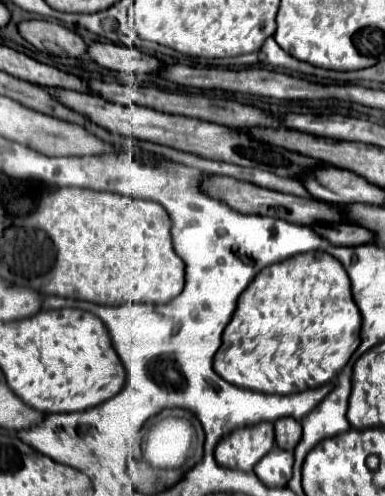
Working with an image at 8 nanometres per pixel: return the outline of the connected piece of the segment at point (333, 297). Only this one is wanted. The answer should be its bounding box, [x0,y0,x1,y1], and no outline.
[213,252,361,394]

